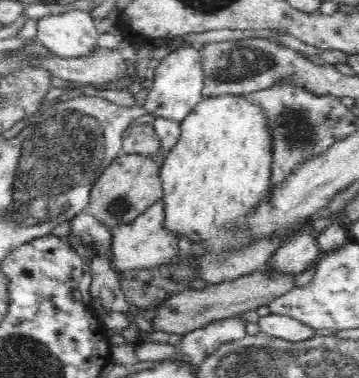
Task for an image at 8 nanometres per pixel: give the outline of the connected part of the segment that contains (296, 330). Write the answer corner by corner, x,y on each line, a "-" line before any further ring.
286,315
260,316
257,323
262,333
288,342
304,342
315,337
315,330

